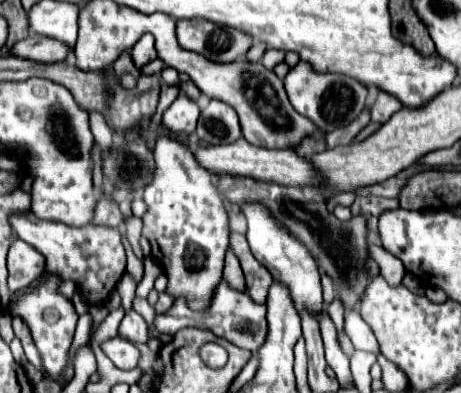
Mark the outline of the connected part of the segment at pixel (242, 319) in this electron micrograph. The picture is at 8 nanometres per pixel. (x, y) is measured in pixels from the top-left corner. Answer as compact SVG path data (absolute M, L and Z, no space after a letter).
M222 280L216 286L210 304L204 310L192 310L184 296L176 298L174 306L166 314L156 314L156 318L152 322L150 338L154 336L154 332L162 332L162 334L172 334L174 336L178 330L182 330L186 326L212 330L216 336L222 336L222 338L230 340L232 344L236 344L236 346L240 346L244 350L250 350L250 352L260 348L260 304L252 302L248 294L232 290L226 280Z

